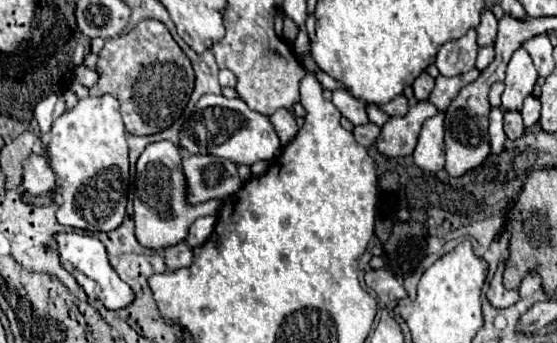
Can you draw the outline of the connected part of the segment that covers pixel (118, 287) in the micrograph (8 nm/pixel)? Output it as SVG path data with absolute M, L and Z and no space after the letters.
M57 234L55 236L59 242L59 252L61 252L61 264L65 270L69 270L75 280L81 284L81 288L87 292L89 298L97 298L105 304L105 308L109 310L119 310L129 306L135 300L135 292L131 290L131 286L127 282L123 282L117 272L113 270L113 266L109 264L107 258L107 250L103 246L101 240L89 236L89 234Z

